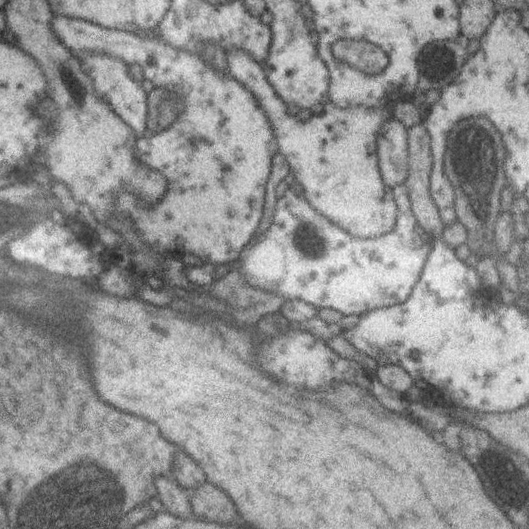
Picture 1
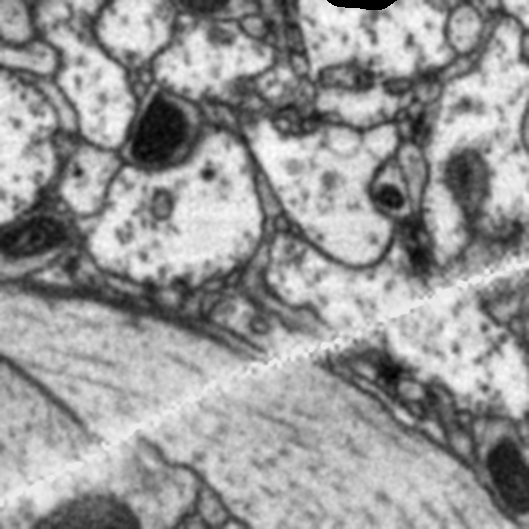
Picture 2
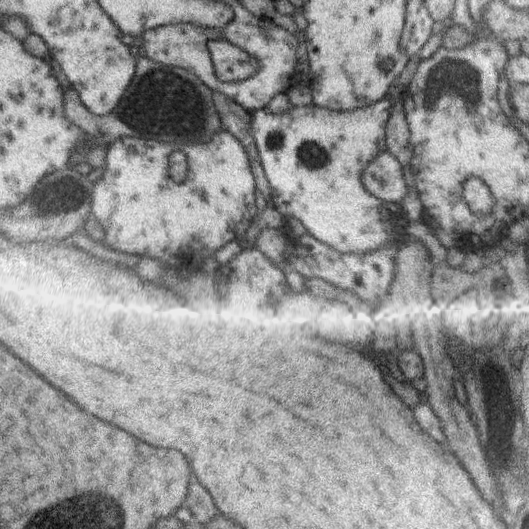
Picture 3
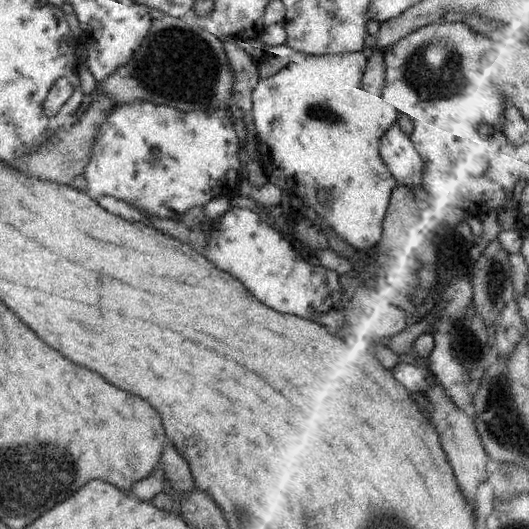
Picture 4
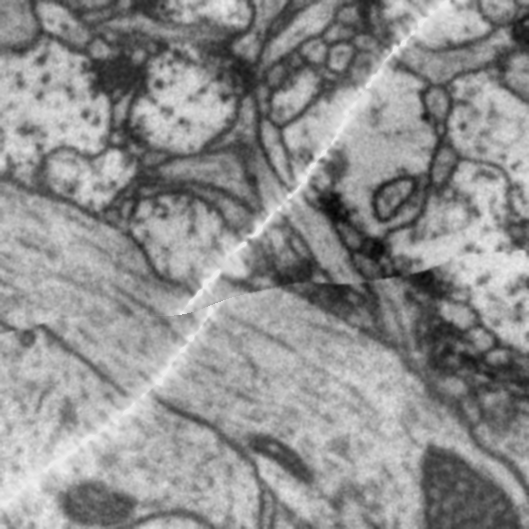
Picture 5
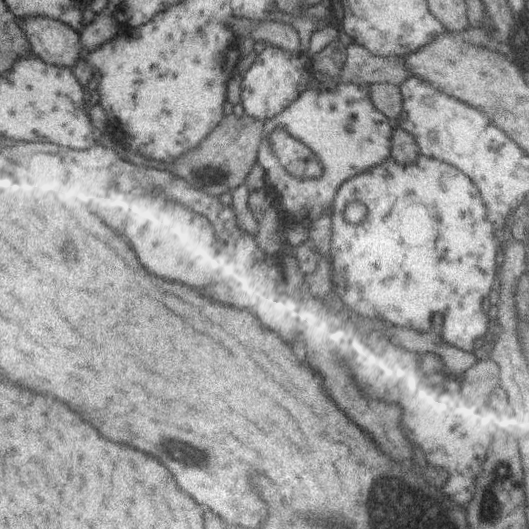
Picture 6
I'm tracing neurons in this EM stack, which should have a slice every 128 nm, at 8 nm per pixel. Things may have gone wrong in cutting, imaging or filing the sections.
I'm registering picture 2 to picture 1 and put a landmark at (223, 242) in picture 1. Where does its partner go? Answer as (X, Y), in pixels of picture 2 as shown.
(219, 269)

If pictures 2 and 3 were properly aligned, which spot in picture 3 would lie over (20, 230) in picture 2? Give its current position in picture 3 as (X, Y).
(26, 196)

